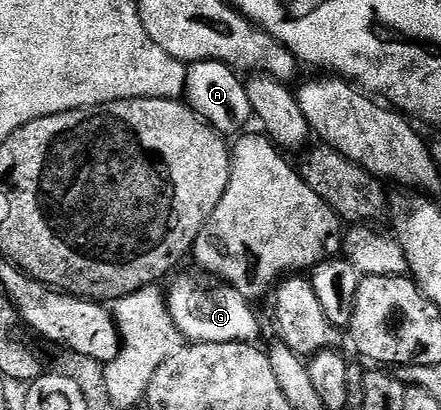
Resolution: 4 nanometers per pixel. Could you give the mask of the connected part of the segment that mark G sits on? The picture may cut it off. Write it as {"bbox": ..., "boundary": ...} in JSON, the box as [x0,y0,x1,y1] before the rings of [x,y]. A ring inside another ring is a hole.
{"bbox":[166,275,260,344],"boundary":[[[207,275],[186,276],[166,288],[170,318],[179,335],[188,342],[201,344],[238,344],[255,341],[260,324],[237,291],[213,282]]]}

